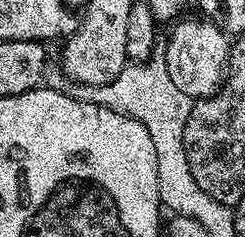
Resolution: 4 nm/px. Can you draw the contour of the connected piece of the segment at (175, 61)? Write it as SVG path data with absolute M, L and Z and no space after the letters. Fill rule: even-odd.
M180 20L180 25L172 31L171 38L167 41L167 51L165 50L169 77L178 90L192 99L212 97L219 90L223 84L229 52L228 34L213 21L198 20Z

